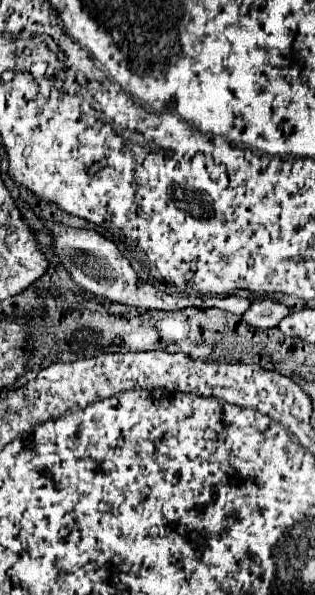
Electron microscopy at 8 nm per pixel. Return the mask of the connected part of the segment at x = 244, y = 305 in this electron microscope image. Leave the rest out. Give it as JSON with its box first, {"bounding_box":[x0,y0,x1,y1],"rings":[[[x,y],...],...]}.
{"bounding_box":[207,295,251,315],"rings":[[[207,295],[207,307],[217,307],[223,311],[231,311],[235,315],[243,315],[245,309],[249,309],[251,301],[243,299],[239,295],[227,295],[227,297],[211,297]]]}

